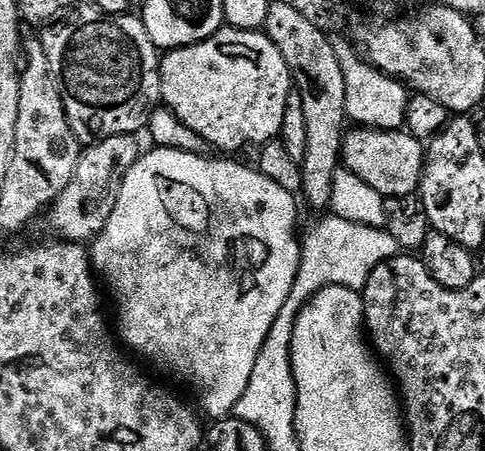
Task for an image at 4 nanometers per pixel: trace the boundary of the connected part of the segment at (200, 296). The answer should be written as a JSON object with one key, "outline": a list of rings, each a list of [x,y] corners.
{"outline":[[[156,147],[152,152],[141,154],[140,160],[126,173],[126,181],[122,181],[122,189],[118,193],[118,205],[114,205],[114,213],[110,213],[110,221],[104,232],[95,240],[90,251],[90,258],[95,274],[104,279],[116,290],[116,319],[114,327],[118,339],[125,347],[133,347],[144,359],[149,359],[156,367],[164,371],[176,370],[184,379],[189,379],[196,387],[204,390],[204,407],[212,417],[228,417],[233,414],[238,401],[244,396],[250,377],[254,373],[254,363],[258,361],[258,353],[270,333],[270,325],[278,317],[282,305],[290,293],[292,279],[276,279],[276,275],[295,272],[300,261],[301,244],[296,243],[296,195],[282,189],[282,185],[274,185],[270,177],[266,177],[255,166],[247,167],[244,163],[235,163],[232,157],[216,157],[195,155],[185,151],[175,151],[165,147]]]}

